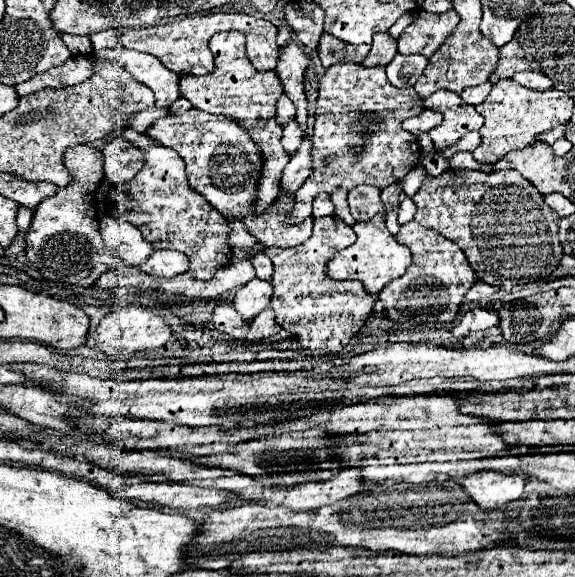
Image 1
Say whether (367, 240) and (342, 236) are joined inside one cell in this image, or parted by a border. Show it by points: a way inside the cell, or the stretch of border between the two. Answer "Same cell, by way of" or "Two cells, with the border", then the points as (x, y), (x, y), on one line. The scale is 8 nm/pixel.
Two cells, with the border (353, 227), (357, 236), (356, 242), (338, 252), (328, 262), (327, 273)

